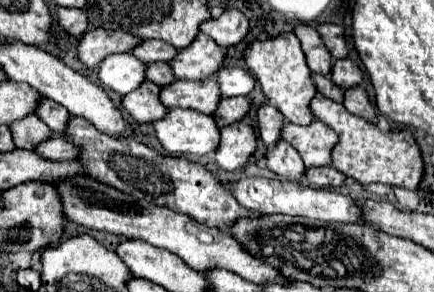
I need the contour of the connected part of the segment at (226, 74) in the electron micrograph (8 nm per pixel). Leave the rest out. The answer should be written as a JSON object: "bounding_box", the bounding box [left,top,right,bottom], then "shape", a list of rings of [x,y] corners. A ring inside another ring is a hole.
{"bounding_box":[216,67,256,97],"shape":[[[224,67],[218,71],[216,77],[218,77],[218,83],[220,83],[224,97],[248,95],[256,85],[252,73],[242,67]]]}

